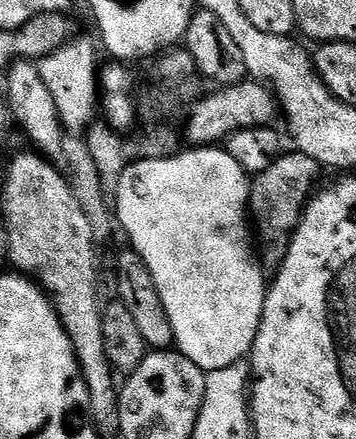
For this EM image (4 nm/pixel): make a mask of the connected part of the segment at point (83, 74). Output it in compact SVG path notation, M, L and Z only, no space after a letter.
M73 37L65 46L38 62L42 80L46 80L46 88L50 88L50 96L54 96L54 104L58 104L60 119L68 132L80 132L76 130L86 129L95 120L96 114L98 118L97 43L93 42L88 38Z

